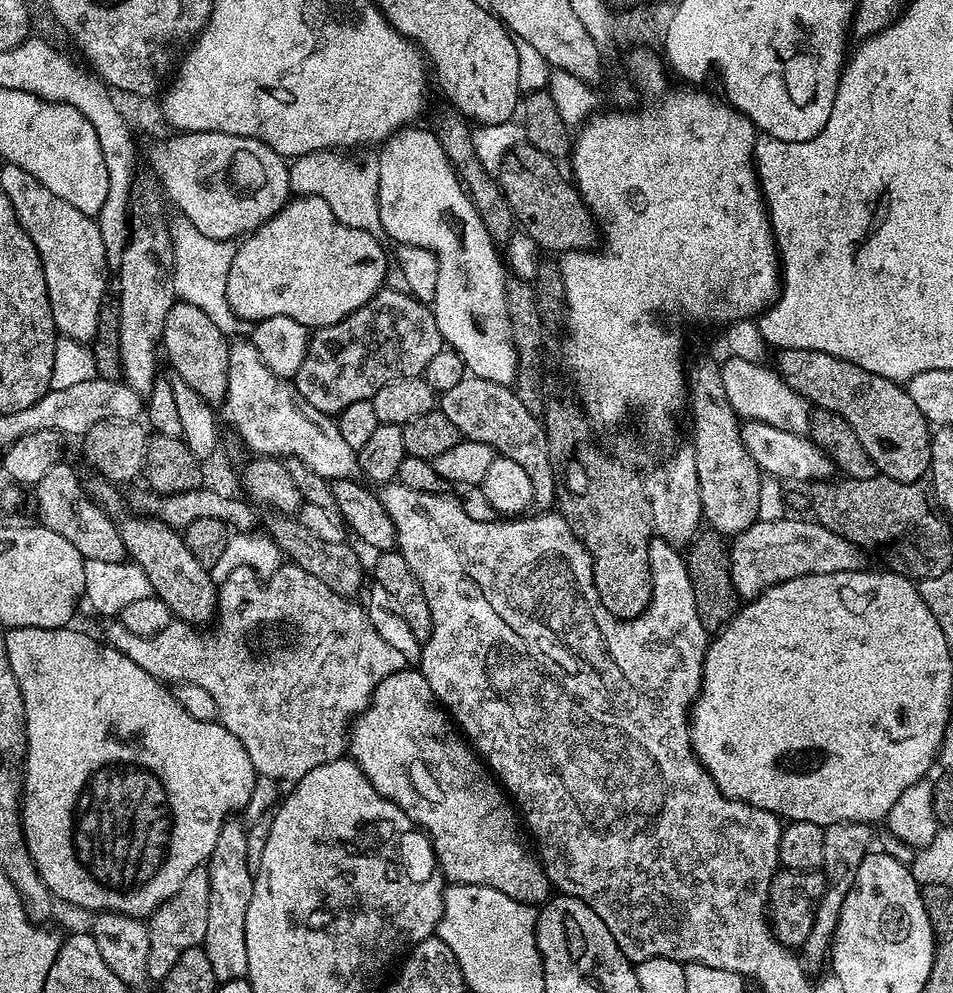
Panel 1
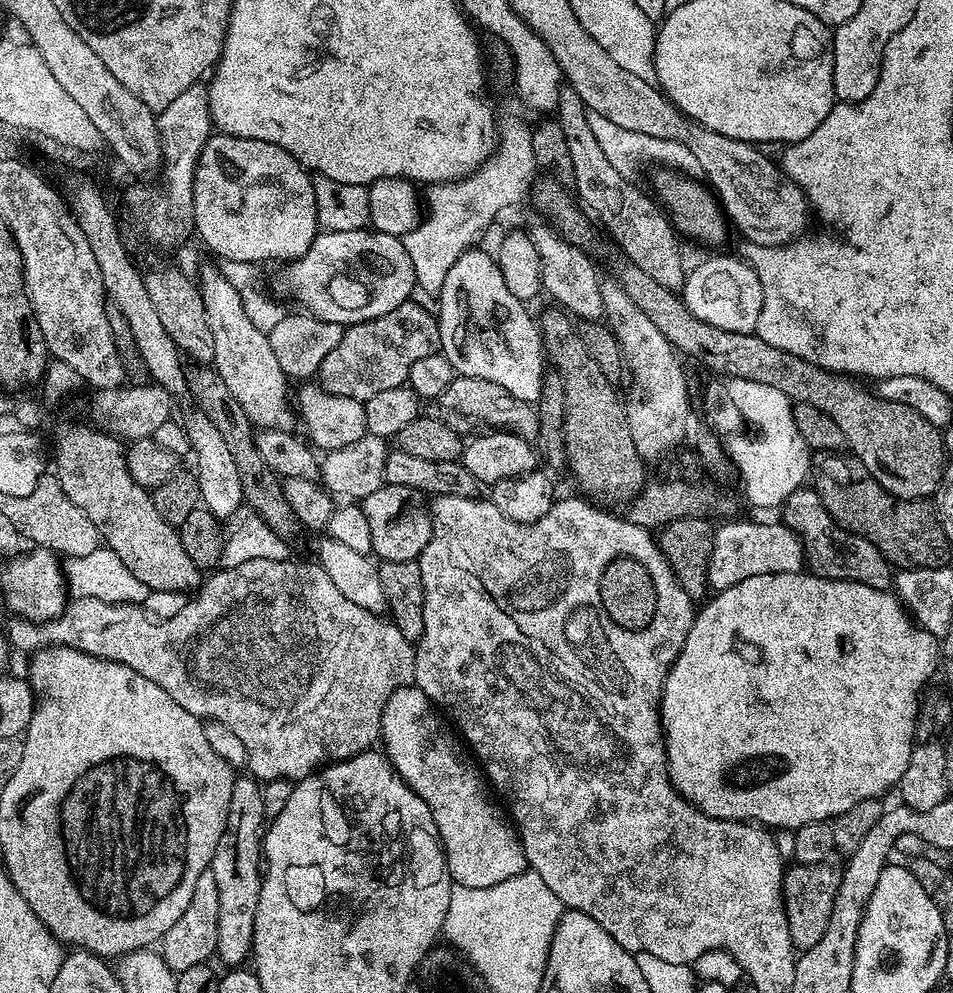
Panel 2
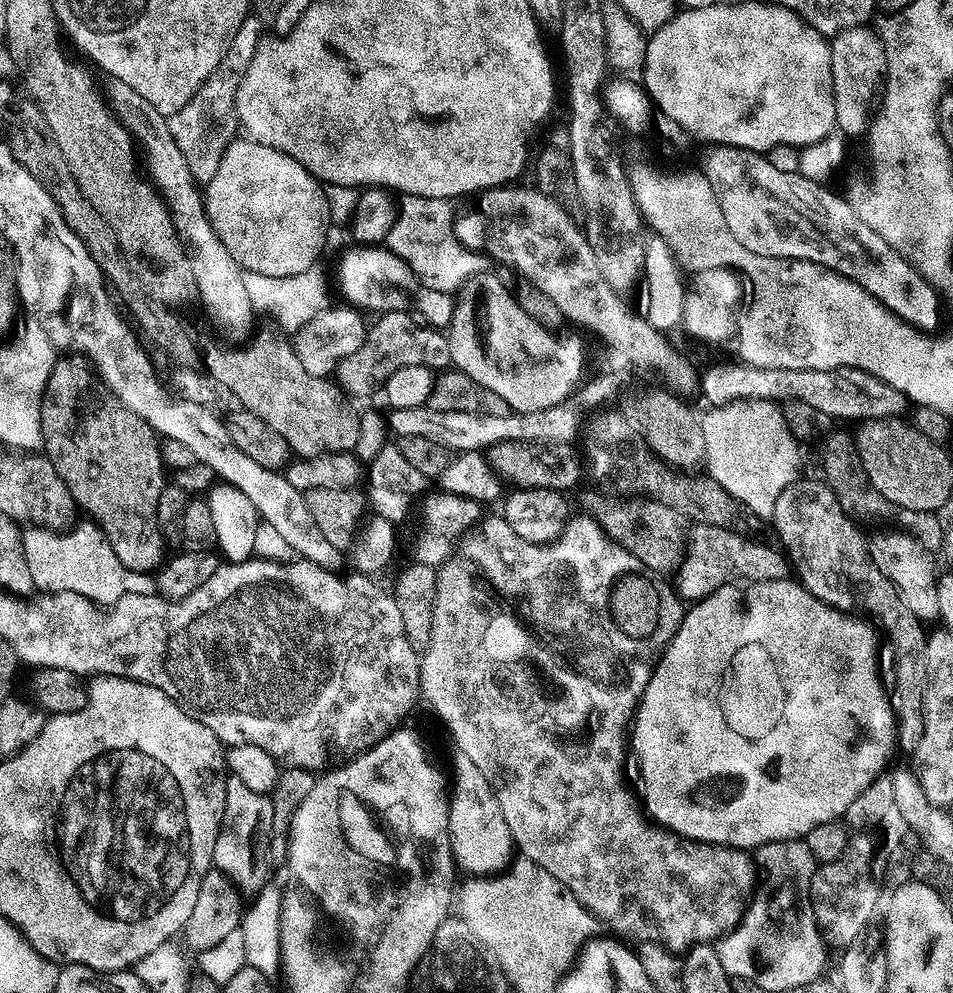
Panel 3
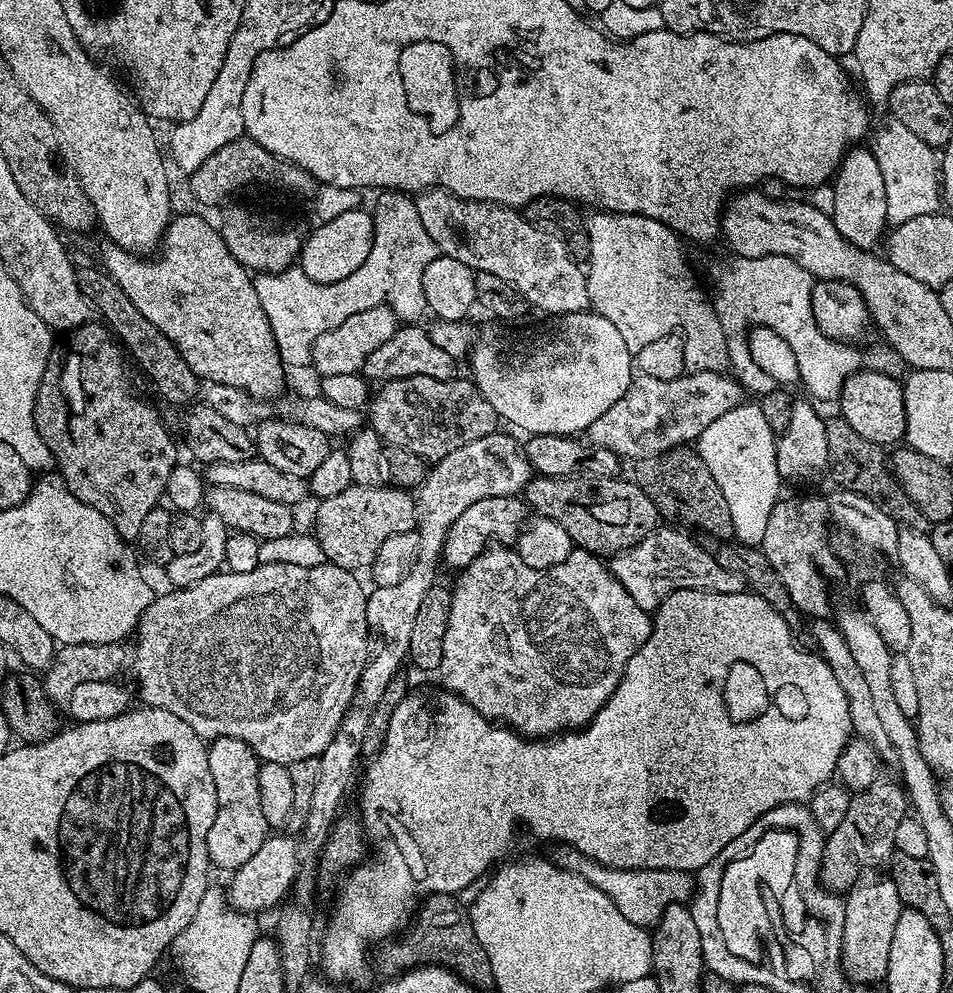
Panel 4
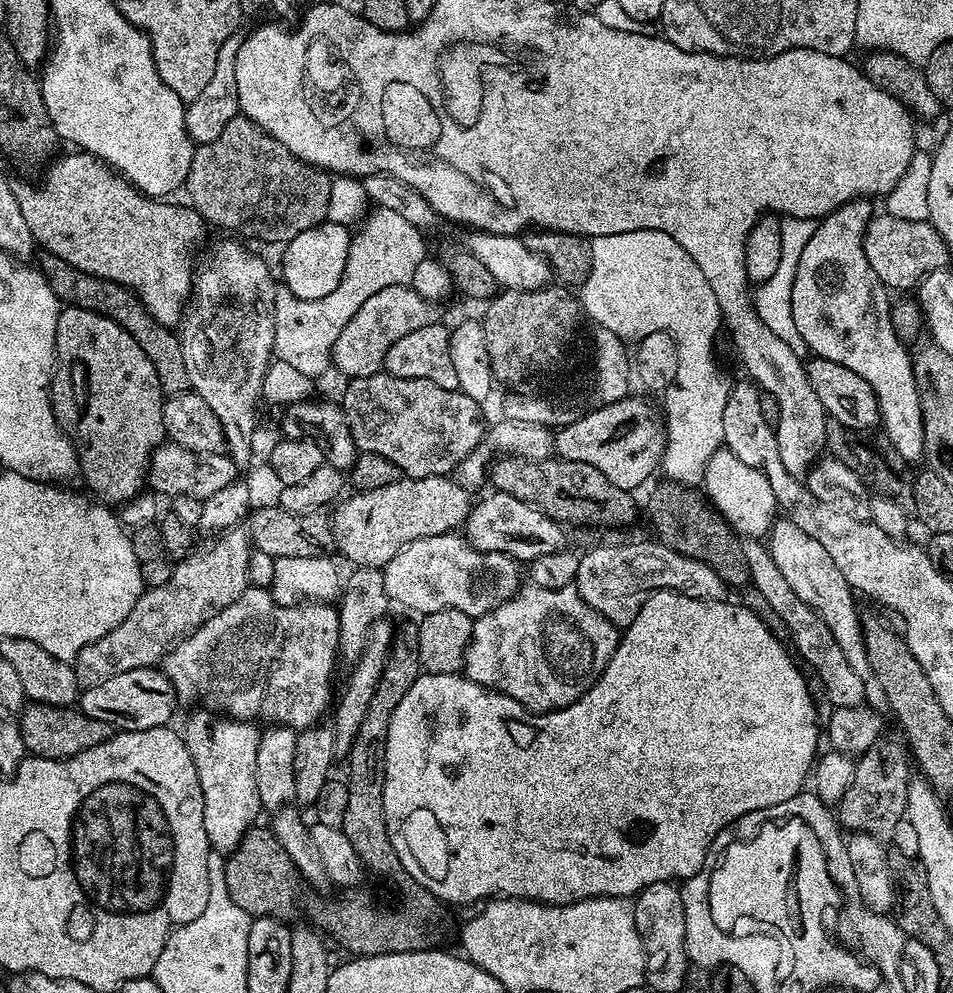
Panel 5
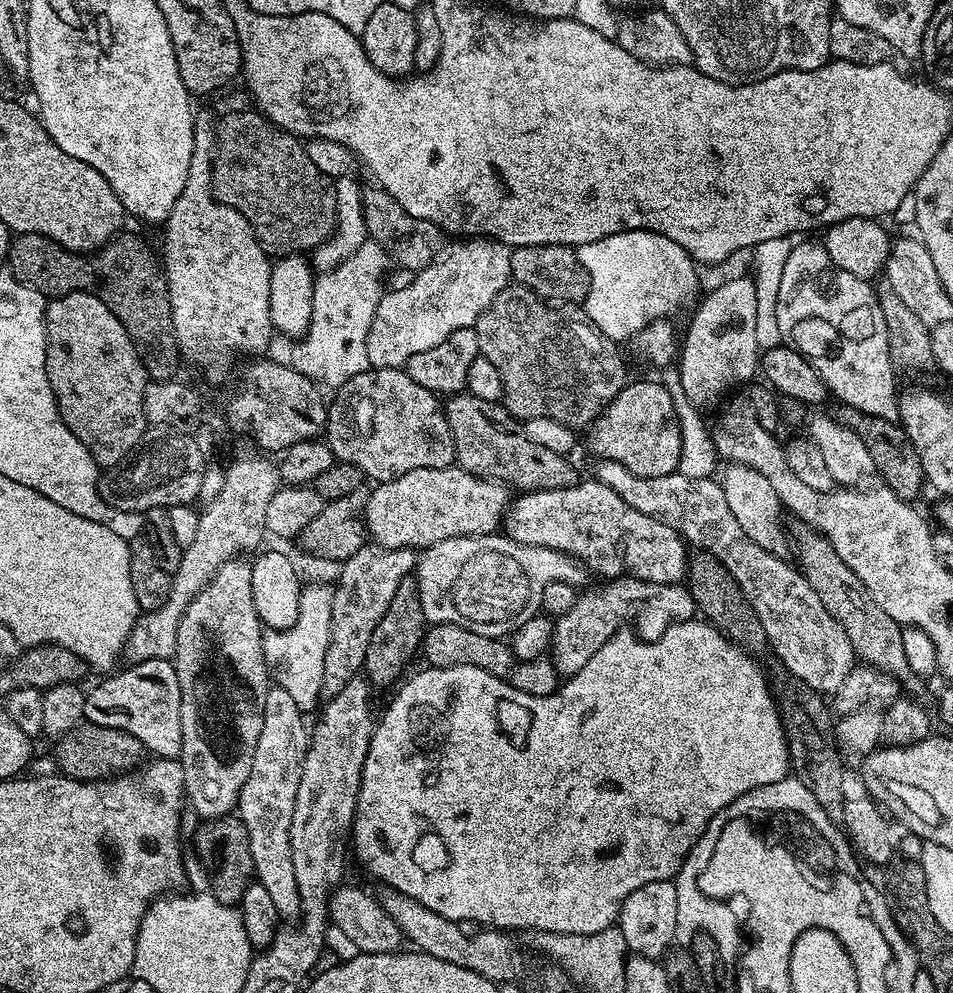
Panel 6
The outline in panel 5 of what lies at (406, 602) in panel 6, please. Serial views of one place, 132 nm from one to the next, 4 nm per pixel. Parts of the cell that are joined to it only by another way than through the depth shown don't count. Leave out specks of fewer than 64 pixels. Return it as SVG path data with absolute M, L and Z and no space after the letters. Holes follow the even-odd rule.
M415 623L404 624L395 629L382 678L378 678L378 686L374 686L370 706L366 706L366 714L362 714L362 726L358 726L358 734L346 753L348 801L344 804L342 821L345 841L354 846L365 869L372 871L373 868L378 875L393 880L396 883L396 892L400 895L396 908L379 908L376 904L367 904L366 901L352 896L349 900L338 901L337 904L320 904L313 910L311 923L320 930L329 928L333 938L353 957L427 952L437 947L436 939L443 934L444 927L448 924L449 909L444 901L430 894L430 890L426 890L405 868L400 867L384 817L383 766L390 718L394 718L394 709L398 707L398 702L402 702L406 690L410 690L410 686L414 686L421 675L418 627Z

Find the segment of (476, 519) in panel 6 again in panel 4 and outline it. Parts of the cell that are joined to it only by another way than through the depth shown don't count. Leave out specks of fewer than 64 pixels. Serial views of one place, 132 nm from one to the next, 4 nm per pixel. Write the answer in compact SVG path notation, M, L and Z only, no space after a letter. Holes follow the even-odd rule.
M350 483L348 488L321 499L316 508L314 535L322 546L325 561L339 568L371 569L382 542L394 534L412 532L417 527L416 501L405 489L395 486L371 488Z

